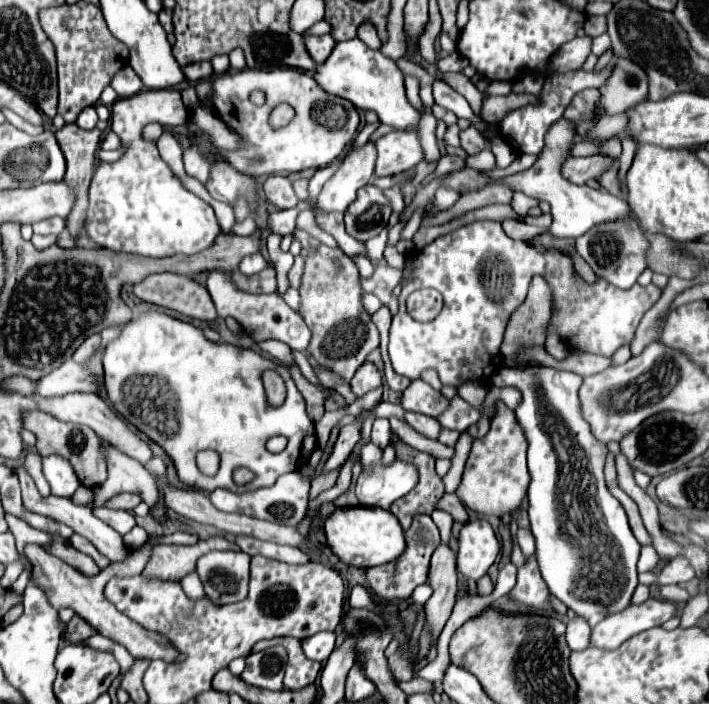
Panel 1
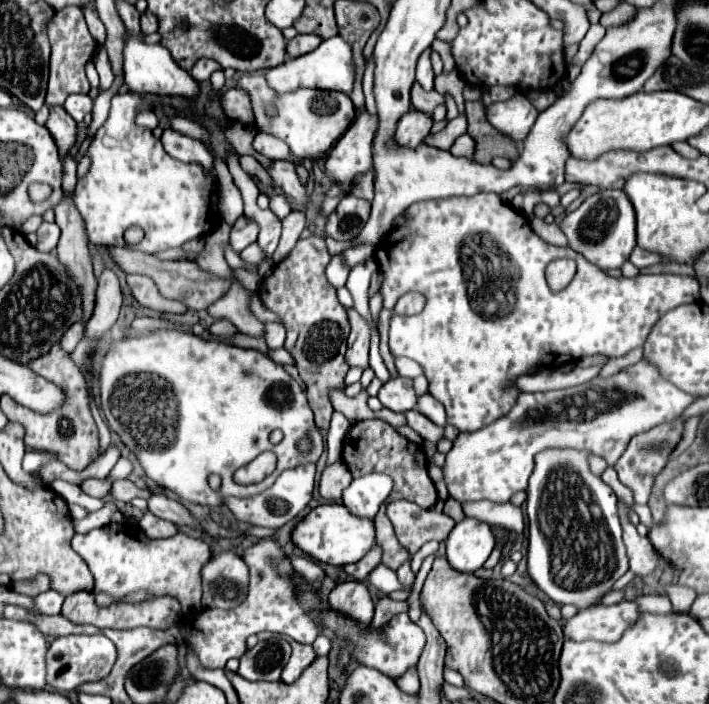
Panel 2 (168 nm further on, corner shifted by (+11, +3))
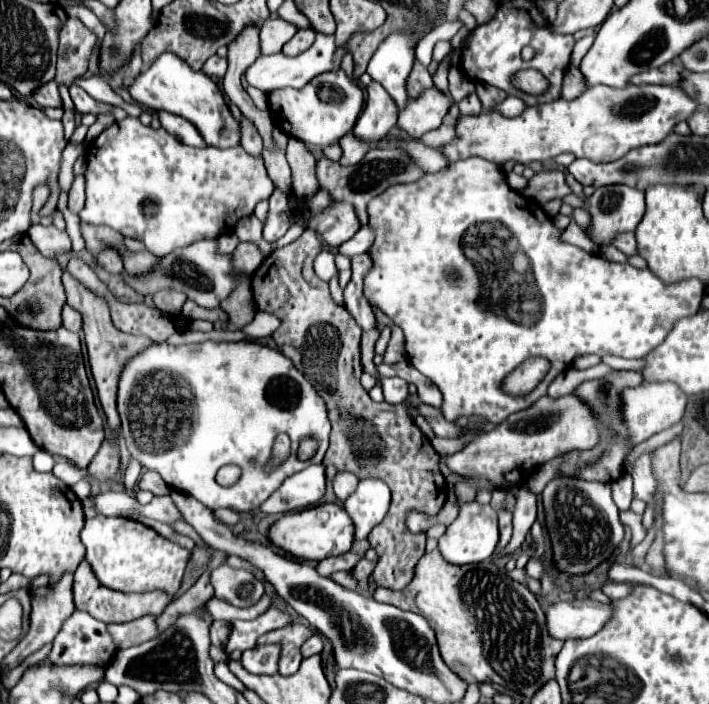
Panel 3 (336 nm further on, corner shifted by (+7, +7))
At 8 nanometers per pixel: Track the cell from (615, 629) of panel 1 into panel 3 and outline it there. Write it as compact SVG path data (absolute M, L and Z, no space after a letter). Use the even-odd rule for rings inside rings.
M591 598L573 600L573 602L557 602L547 608L547 626L549 634L559 640L569 638L589 638L597 634L605 622L613 616L613 608L609 604L595 602Z

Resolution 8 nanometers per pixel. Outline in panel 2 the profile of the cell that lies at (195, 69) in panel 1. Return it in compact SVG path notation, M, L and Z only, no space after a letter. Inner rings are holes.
M201 58L195 62L193 70L191 70L191 76L197 80L197 82L203 82L203 80L209 80L209 76L215 72L215 70L221 70L221 66L209 58Z

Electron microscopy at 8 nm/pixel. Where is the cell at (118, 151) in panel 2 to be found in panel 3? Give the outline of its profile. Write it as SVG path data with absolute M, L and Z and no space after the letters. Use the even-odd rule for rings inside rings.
M127 116L125 120L121 122L113 122L109 128L105 128L93 142L91 142L91 148L87 152L87 170L85 170L85 180L87 180L87 200L85 200L85 206L83 210L79 212L79 218L81 222L85 224L93 224L93 226L109 226L117 232L121 232L125 238L135 238L135 240L141 240L149 252L153 252L155 256L165 256L165 254L171 254L171 250L177 250L177 248L185 248L197 240L205 240L205 238L217 238L221 234L227 234L227 232L233 232L235 224L239 218L243 216L249 216L253 214L253 208L259 200L267 200L271 194L273 194L273 188L271 186L271 180L265 172L265 166L263 166L263 160L261 158L253 158L249 156L241 146L235 146L235 148L227 148L227 150L219 150L219 148L201 148L201 150L195 150L191 146L185 146L181 144L177 138L173 138L169 132L165 130L153 130L151 126L143 126L139 122L139 118L133 118L133 116Z

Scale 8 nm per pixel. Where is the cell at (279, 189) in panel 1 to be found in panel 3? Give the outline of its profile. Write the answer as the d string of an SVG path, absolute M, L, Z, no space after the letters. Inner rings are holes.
M245 118L241 120L241 146L253 158L261 158L261 150L263 150L261 136L257 134L257 130L253 130L253 124L249 124Z

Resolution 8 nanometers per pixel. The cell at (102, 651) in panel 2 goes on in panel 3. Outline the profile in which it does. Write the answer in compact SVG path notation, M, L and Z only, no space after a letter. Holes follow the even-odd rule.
M77 610L65 620L65 626L59 630L59 634L53 640L53 648L49 654L49 662L53 666L71 666L71 664L81 664L81 666L103 666L109 664L117 654L117 646L107 630L105 622L93 620L87 612Z

